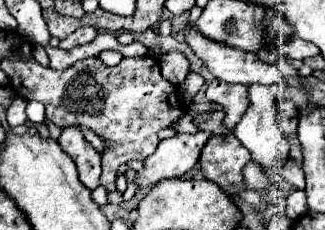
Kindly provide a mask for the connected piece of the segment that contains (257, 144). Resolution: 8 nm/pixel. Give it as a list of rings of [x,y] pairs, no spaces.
[[[250,84],[250,108],[246,110],[246,114],[242,116],[242,120],[236,126],[236,138],[250,150],[252,158],[256,164],[260,164],[266,174],[270,176],[270,180],[280,186],[280,174],[276,174],[276,170],[280,170],[280,166],[286,162],[288,158],[288,150],[290,144],[284,136],[284,132],[278,126],[276,114],[278,114],[278,86],[262,86],[262,84]]]

